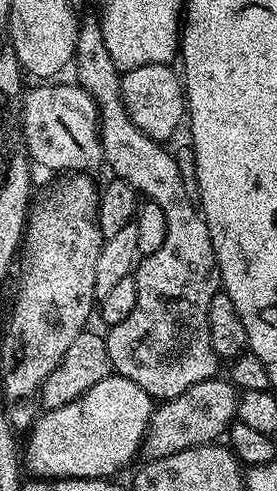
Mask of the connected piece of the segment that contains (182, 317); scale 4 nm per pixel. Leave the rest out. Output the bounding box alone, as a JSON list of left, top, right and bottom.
[72,20,220,402]

